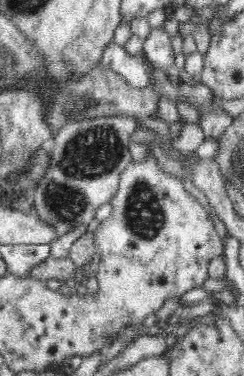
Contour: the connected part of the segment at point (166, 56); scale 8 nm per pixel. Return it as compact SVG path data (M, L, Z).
M163 25L160 28L153 28L149 38L145 38L143 53L151 63L161 67L174 84L179 82L178 78L181 73L175 65L171 39Z

